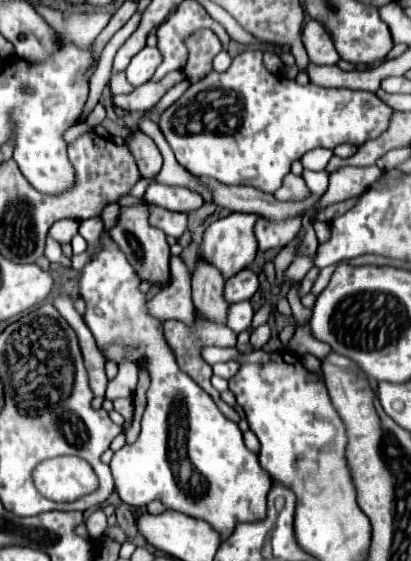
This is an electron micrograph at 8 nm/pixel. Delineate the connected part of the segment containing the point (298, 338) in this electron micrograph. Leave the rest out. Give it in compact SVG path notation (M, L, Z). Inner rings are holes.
M306 322L304 326L296 326L292 338L288 340L288 350L292 350L296 356L302 356L302 350L314 354L318 360L326 358L330 352L330 346L326 346L326 342L318 342L318 338L314 338L310 334L310 324Z

